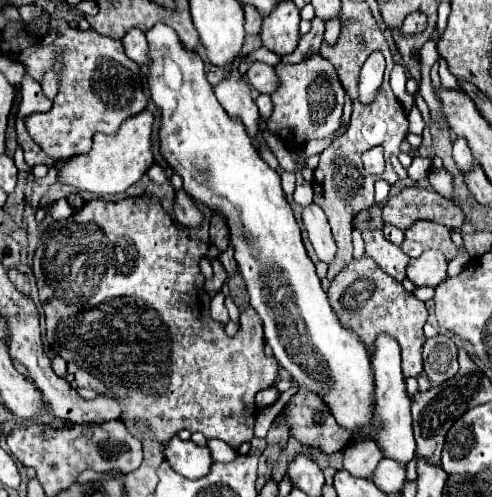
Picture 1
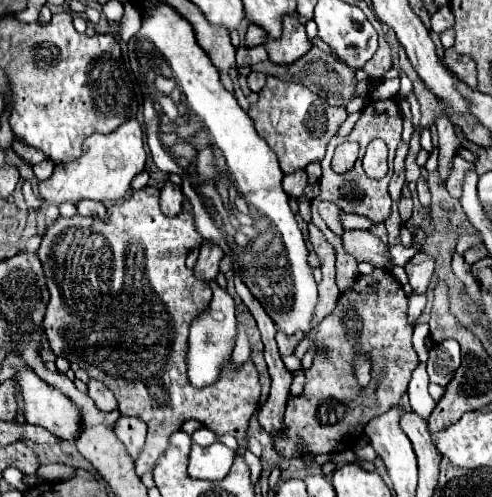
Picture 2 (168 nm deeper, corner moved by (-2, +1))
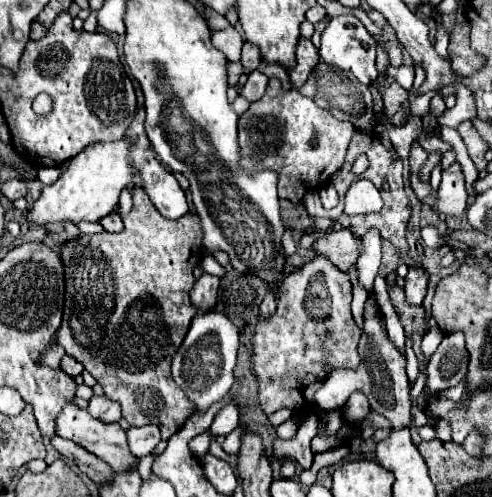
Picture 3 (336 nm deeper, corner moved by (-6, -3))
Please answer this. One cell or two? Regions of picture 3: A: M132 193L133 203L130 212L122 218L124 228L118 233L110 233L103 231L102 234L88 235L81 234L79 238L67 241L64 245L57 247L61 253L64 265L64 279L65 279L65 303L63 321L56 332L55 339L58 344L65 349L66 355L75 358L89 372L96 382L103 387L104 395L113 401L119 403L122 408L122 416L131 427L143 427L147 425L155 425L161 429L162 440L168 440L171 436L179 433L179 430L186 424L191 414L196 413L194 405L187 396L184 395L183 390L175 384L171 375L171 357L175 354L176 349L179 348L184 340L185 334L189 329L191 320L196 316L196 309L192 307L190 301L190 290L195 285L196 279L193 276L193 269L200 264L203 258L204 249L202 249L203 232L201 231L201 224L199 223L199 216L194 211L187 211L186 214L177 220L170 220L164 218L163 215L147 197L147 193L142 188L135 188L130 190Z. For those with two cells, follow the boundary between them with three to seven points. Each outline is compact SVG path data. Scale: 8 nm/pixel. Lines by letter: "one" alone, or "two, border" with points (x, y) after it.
A: one

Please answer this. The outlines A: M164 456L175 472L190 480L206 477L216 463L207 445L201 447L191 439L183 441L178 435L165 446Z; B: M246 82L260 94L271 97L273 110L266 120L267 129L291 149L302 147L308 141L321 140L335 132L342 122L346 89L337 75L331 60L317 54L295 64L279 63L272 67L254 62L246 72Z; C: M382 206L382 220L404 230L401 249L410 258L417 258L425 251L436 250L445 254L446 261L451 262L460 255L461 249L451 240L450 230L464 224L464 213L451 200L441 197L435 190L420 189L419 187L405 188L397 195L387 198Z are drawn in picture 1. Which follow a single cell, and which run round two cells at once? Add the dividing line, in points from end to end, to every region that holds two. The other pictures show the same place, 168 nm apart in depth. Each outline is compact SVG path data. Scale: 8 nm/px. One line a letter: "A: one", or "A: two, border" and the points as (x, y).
A: one
B: two, border (274, 67), (278, 84), (269, 95)
C: two, border (450, 229), (434, 221), (417, 220), (404, 230)

